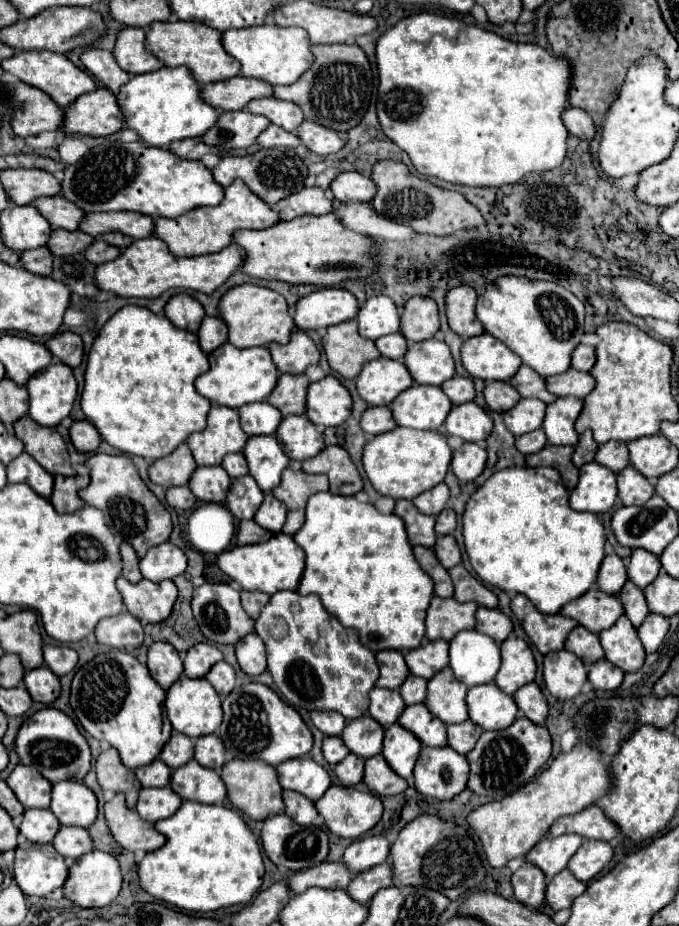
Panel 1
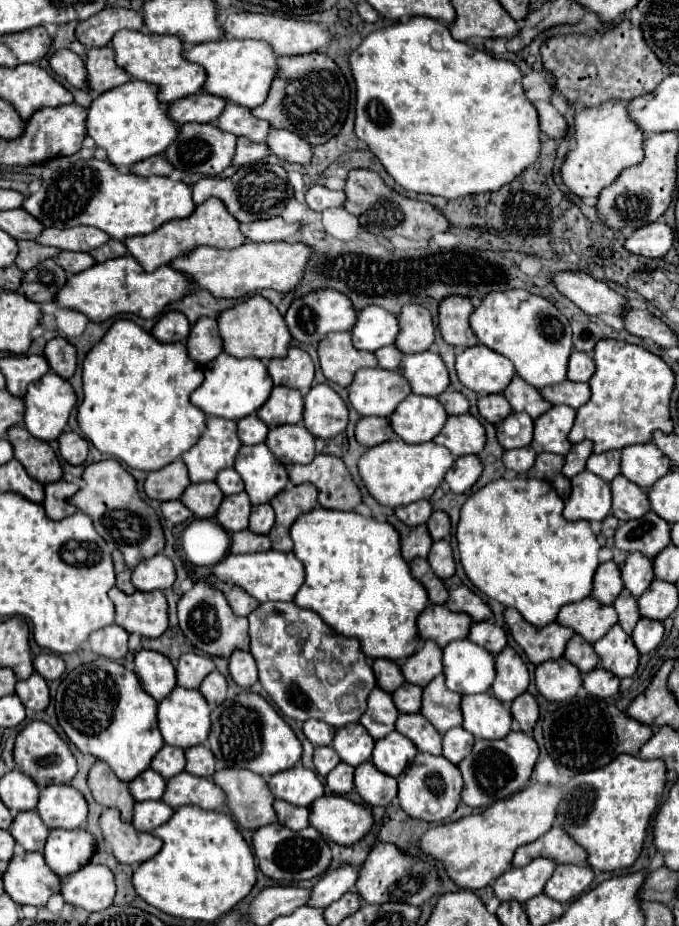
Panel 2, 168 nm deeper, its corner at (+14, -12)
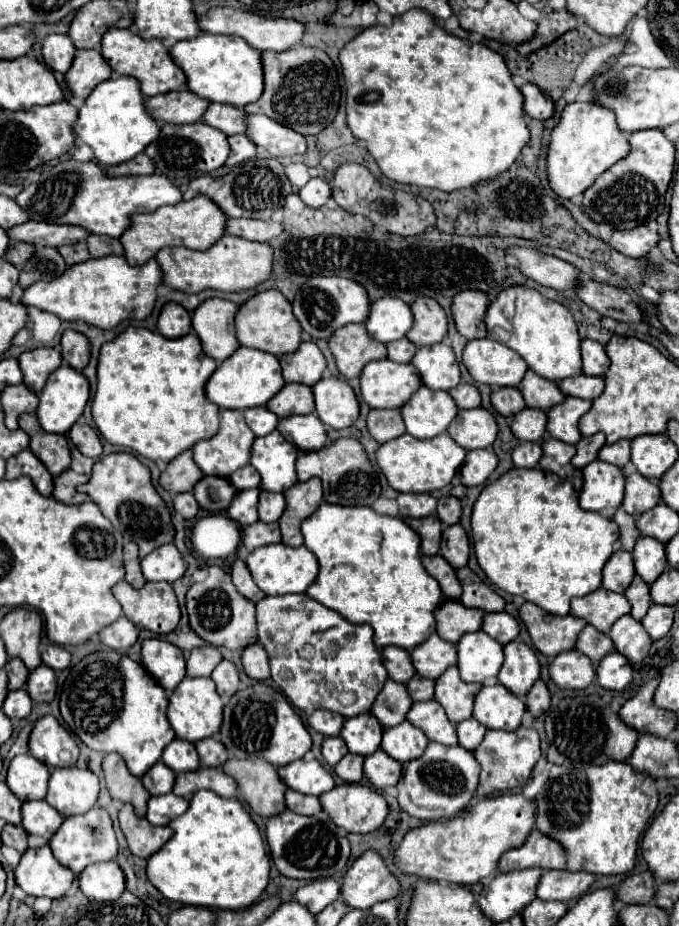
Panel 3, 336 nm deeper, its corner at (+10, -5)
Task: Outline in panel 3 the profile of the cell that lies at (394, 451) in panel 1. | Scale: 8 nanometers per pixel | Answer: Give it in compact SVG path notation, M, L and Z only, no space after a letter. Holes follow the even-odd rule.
M408 433L380 445L376 459L378 459L378 467L384 471L388 483L392 489L406 493L430 493L436 489L446 487L452 477L458 473L460 465L464 463L466 457L466 449L462 449L450 435L442 433L436 435L432 439L416 439Z

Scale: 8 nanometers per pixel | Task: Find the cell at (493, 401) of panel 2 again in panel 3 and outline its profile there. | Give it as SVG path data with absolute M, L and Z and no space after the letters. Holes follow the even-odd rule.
M498 387L492 391L492 407L504 417L512 417L514 413L520 413L526 405L522 393L516 387Z

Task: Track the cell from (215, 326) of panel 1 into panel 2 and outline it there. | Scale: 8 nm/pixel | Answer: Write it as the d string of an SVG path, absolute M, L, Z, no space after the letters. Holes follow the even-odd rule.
M200 318L190 330L186 348L190 352L190 358L198 364L206 364L214 360L222 352L222 338L216 320Z

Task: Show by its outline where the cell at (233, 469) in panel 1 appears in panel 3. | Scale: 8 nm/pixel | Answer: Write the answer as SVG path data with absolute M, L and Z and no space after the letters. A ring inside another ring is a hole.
M246 465L244 469L238 469L230 475L230 481L232 485L242 491L242 489L258 489L260 485L260 477L258 477L258 471L252 467L252 465Z

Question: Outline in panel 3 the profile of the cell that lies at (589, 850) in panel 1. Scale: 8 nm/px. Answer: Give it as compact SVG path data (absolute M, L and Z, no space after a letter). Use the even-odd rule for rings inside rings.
M566 869L544 871L536 887L536 897L542 901L572 901L582 897L592 885L592 881L594 875L586 871L578 873L570 873Z

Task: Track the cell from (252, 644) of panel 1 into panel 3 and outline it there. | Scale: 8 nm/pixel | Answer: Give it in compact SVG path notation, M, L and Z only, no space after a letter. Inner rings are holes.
M252 643L242 651L242 667L248 677L256 681L264 681L270 677L268 653L260 643Z

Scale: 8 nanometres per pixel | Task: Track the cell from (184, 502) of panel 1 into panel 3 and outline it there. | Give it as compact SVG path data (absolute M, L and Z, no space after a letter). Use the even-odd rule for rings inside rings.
M180 493L174 497L174 509L184 517L184 519L194 519L198 515L198 503L194 501L192 493Z

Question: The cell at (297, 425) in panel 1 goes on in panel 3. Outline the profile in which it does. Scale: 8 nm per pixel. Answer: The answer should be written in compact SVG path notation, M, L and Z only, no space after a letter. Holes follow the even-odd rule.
M314 413L292 415L286 419L280 419L278 431L286 437L286 441L290 441L292 445L304 451L322 449L328 443L326 425L322 425L322 421L318 421Z

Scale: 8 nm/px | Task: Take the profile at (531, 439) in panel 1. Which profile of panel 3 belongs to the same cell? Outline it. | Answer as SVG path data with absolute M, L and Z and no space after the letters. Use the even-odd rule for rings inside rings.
M520 443L512 453L514 467L524 467L524 469L536 467L540 457L542 457L540 443Z

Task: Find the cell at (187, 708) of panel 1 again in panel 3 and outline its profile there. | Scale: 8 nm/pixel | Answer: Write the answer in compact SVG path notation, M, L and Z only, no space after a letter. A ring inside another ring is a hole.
M184 677L184 681L174 689L168 705L168 719L176 731L176 737L186 741L200 741L206 737L214 737L220 731L222 725L222 709L224 703L216 693L216 685L212 679L194 679Z

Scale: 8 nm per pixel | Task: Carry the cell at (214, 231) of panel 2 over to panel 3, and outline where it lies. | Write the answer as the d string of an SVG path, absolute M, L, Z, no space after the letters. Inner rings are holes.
M194 197L190 201L180 201L172 207L160 207L154 213L140 213L130 219L130 229L120 237L120 243L124 245L124 257L130 261L130 265L144 265L150 257L156 255L162 247L174 247L182 245L188 249L208 249L212 247L222 235L224 235L224 223L226 215L212 205L206 197Z

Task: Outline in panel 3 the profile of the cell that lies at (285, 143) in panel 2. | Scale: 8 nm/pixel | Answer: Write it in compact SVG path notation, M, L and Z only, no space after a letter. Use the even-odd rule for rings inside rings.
M248 115L246 117L246 135L254 141L256 147L262 147L270 157L294 157L306 151L306 139L292 129L276 123L266 115Z

